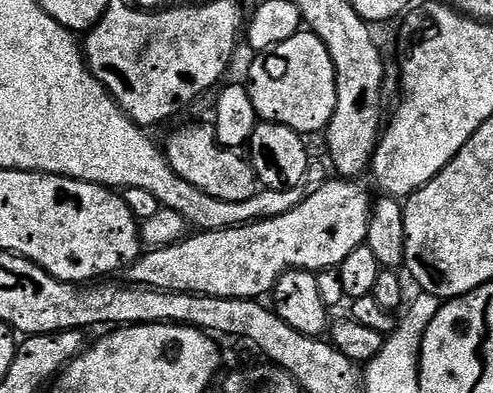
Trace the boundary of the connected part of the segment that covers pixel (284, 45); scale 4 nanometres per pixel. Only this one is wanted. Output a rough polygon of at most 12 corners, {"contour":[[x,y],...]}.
{"contour":[[303,29],[253,58],[259,120],[303,137],[336,113],[324,41]]}

